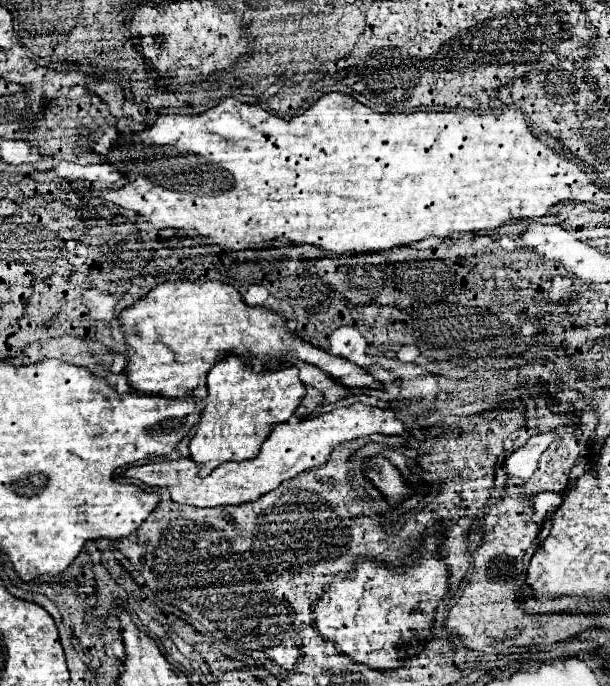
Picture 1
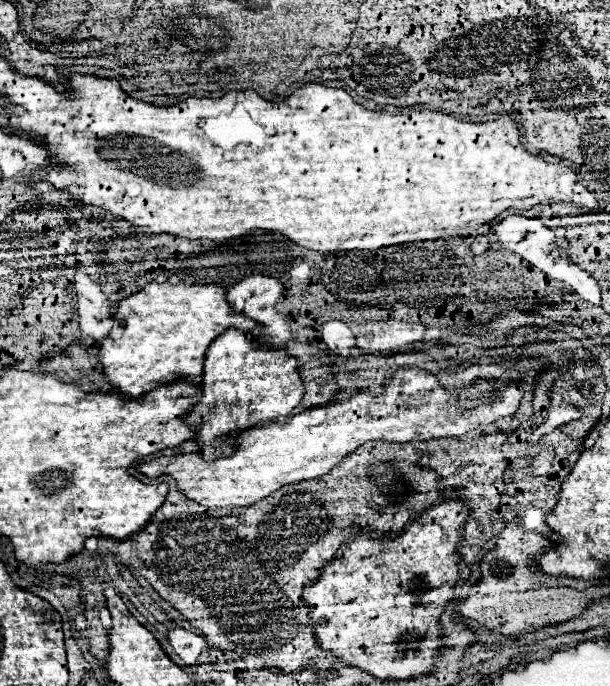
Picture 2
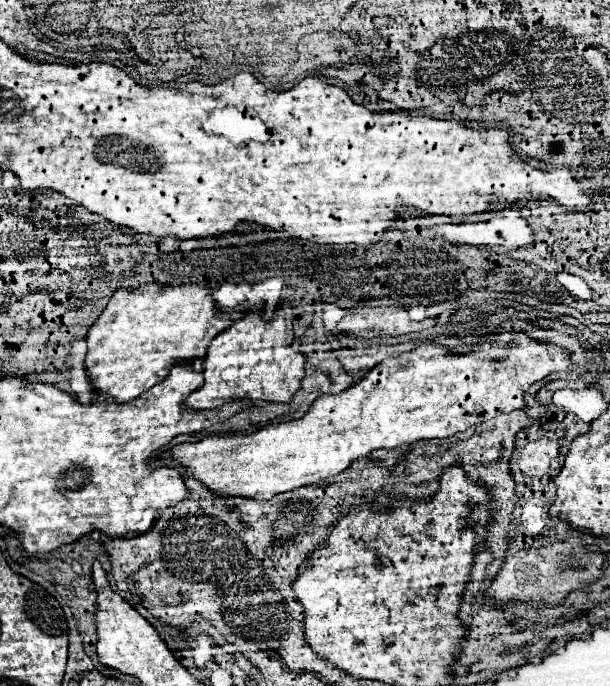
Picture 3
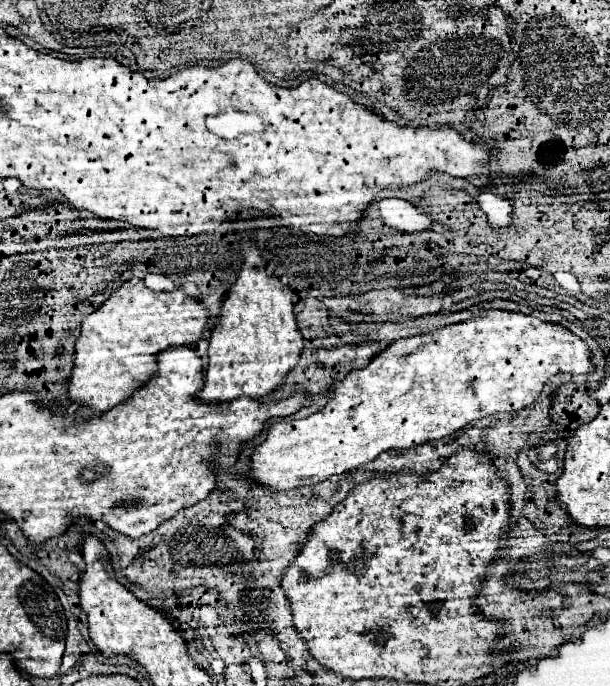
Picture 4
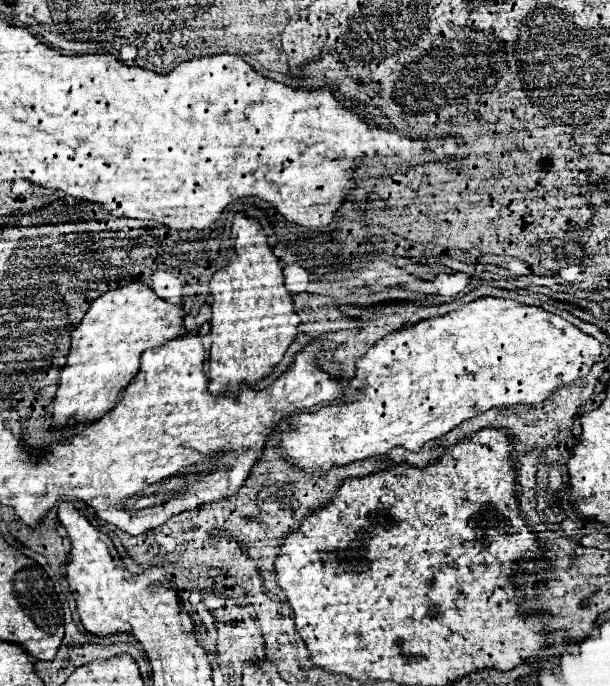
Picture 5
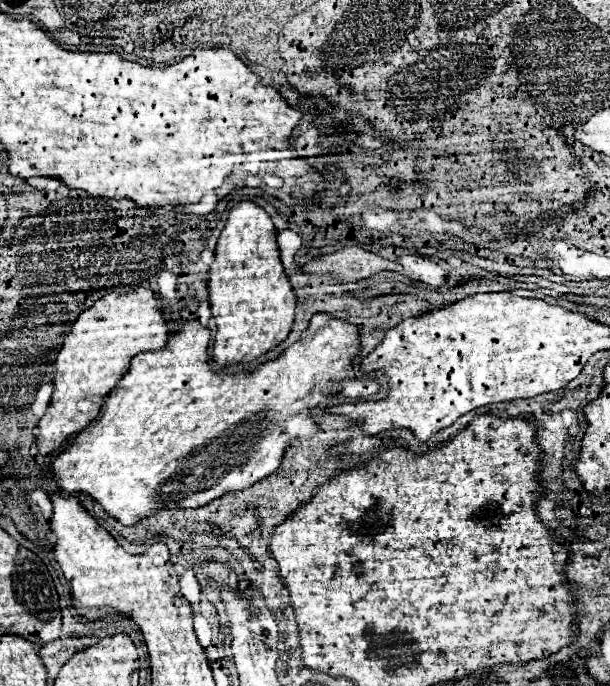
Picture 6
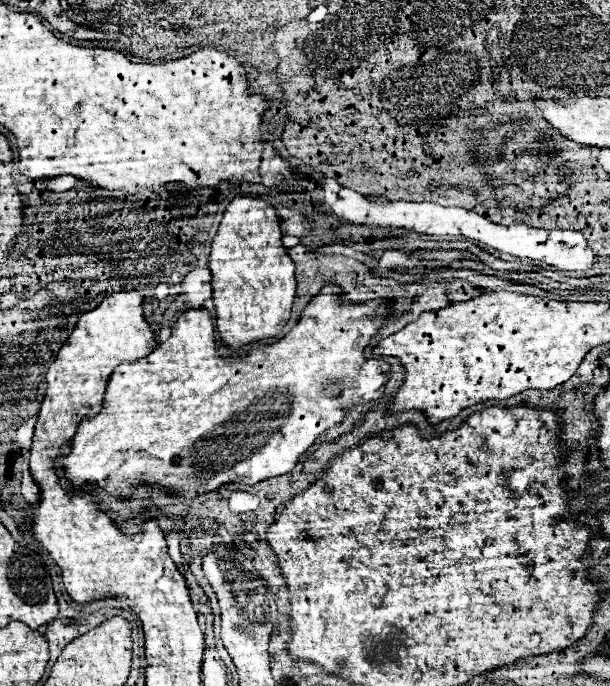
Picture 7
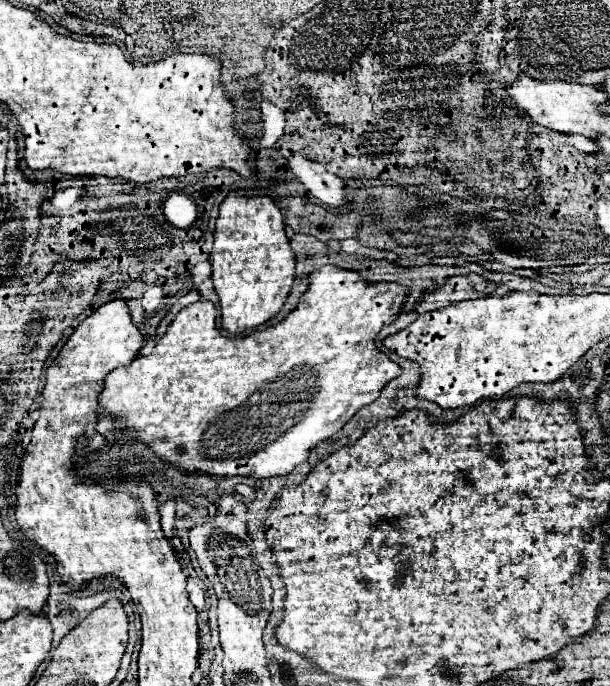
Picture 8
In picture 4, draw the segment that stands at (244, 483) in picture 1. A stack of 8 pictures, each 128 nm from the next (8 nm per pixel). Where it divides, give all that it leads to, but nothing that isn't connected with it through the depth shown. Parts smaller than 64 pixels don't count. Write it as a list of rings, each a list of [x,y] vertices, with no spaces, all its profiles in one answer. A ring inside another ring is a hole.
[[[480,312],[476,320],[444,326],[436,332],[390,344],[364,370],[350,372],[346,380],[332,384],[328,390],[330,400],[322,410],[304,420],[272,424],[266,440],[252,450],[248,464],[252,472],[250,480],[268,492],[286,492],[298,486],[318,484],[328,480],[328,476],[344,474],[360,464],[372,462],[380,452],[446,438],[488,414],[530,406],[538,398],[544,382],[556,374],[588,374],[592,370],[594,366],[586,342],[560,324],[540,322],[534,316],[518,312]]]

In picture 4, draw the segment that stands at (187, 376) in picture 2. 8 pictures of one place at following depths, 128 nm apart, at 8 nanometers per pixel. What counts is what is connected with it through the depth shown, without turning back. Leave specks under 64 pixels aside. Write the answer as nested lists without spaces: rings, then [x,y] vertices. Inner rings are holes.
[[[124,282],[96,312],[84,318],[82,334],[76,342],[76,364],[72,370],[72,378],[68,382],[70,400],[86,404],[98,412],[106,412],[116,404],[128,400],[134,390],[144,386],[152,376],[156,376],[158,362],[156,356],[170,346],[194,344],[200,338],[210,336],[210,312],[200,304],[198,298],[188,296],[182,288],[174,288],[172,292],[154,292],[144,286],[144,282],[132,284]]]

